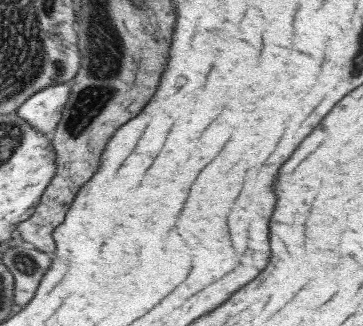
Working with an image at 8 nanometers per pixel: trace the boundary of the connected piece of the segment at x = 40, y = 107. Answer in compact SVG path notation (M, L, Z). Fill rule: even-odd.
M68 82L48 85L23 101L17 107L16 114L32 129L50 136L60 121L62 108L68 97Z

